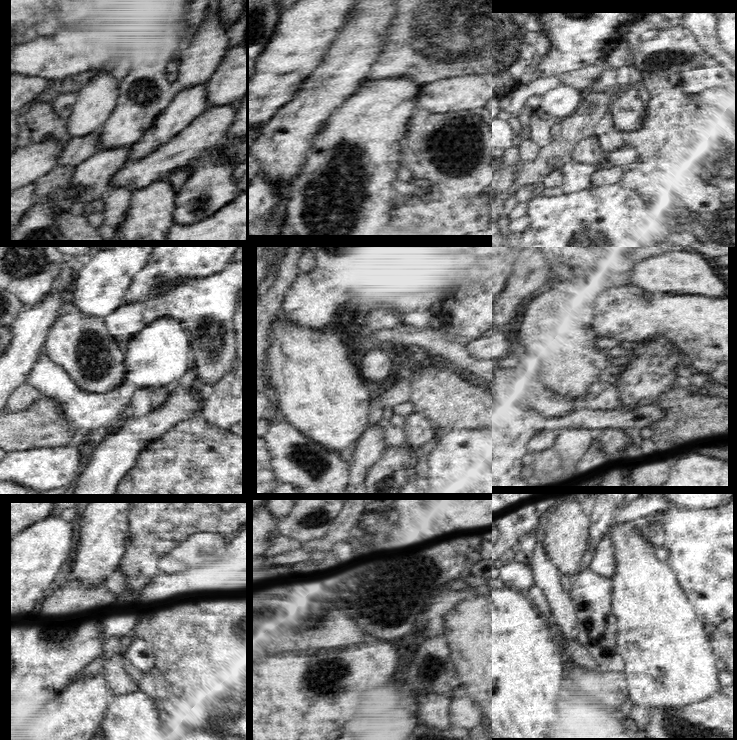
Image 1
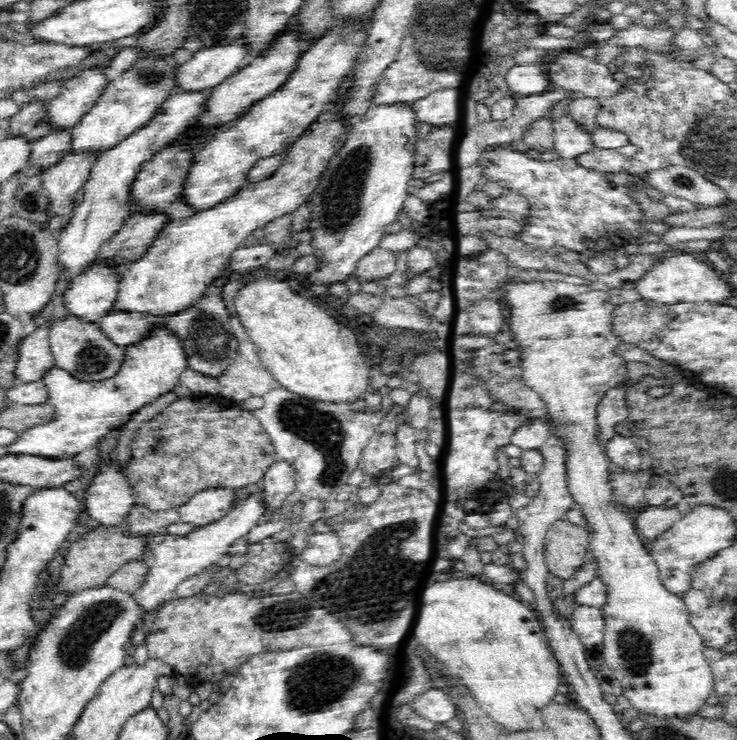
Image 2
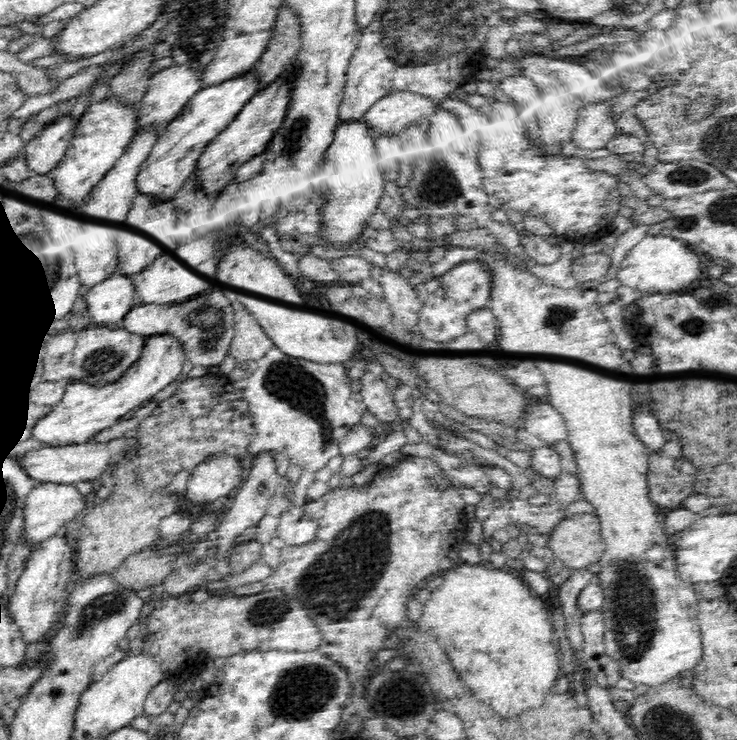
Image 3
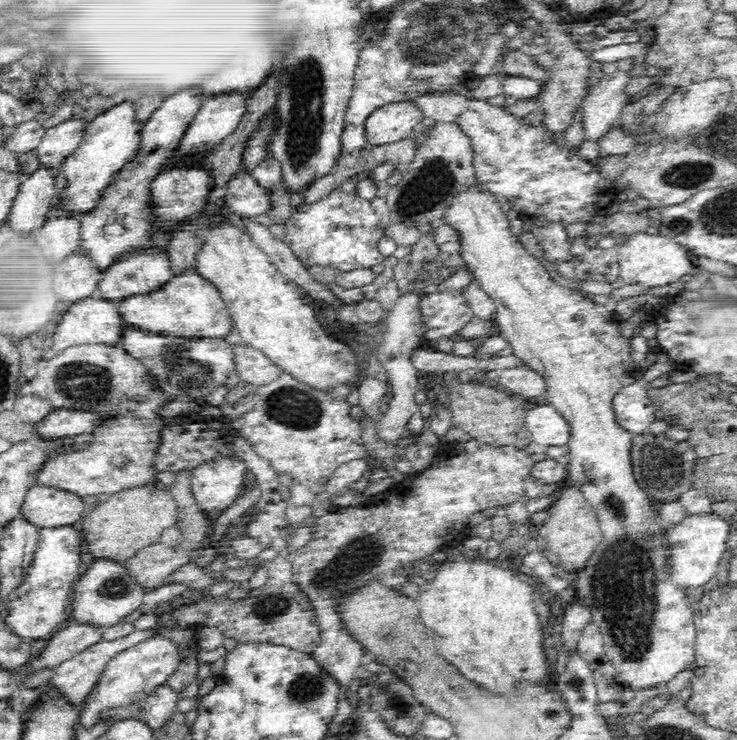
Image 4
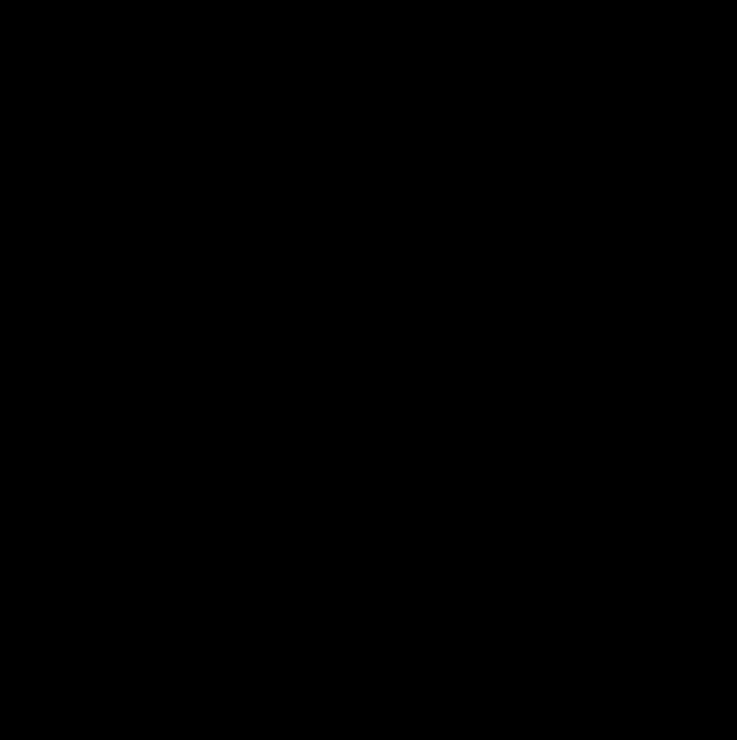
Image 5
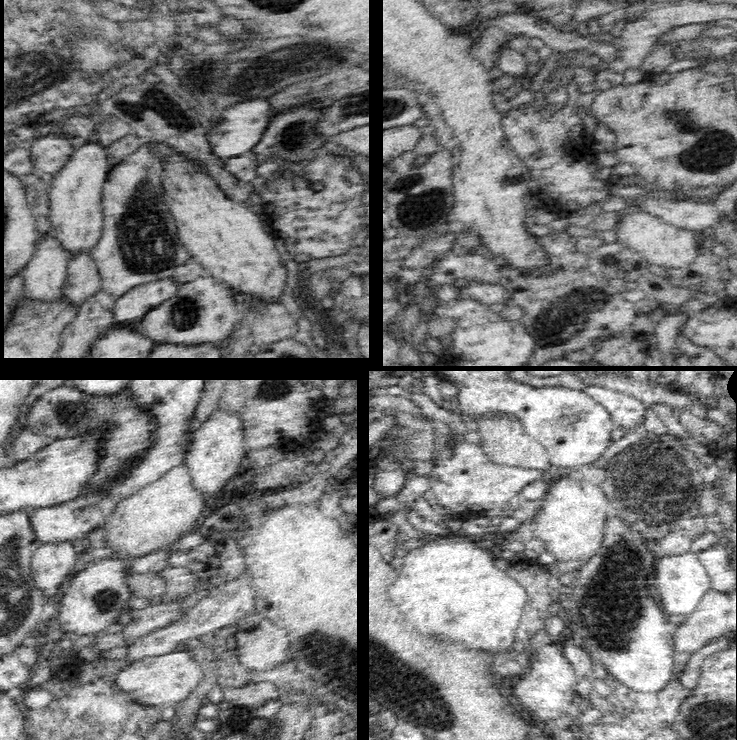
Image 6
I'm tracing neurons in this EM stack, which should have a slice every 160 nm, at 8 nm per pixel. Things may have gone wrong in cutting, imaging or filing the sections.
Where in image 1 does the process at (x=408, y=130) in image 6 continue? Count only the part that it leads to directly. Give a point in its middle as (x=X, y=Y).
(x=462, y=93)

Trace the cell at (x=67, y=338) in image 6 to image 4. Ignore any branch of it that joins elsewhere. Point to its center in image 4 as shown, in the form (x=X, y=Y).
(x=75, y=281)

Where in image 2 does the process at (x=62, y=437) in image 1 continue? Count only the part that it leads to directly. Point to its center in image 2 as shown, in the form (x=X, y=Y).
(x=20, y=417)

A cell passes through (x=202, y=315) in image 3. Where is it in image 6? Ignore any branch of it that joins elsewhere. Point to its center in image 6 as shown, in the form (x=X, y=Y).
(x=174, y=397)

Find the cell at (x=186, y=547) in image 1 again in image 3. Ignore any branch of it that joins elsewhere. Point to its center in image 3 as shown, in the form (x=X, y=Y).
(x=218, y=476)

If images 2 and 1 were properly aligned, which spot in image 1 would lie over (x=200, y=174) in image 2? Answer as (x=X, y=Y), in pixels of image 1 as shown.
(x=197, y=184)

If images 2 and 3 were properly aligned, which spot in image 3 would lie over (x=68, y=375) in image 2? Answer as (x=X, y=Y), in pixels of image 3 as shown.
(x=80, y=366)

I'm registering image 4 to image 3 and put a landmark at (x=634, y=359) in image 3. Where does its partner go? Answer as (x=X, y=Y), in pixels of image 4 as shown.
(x=632, y=343)

